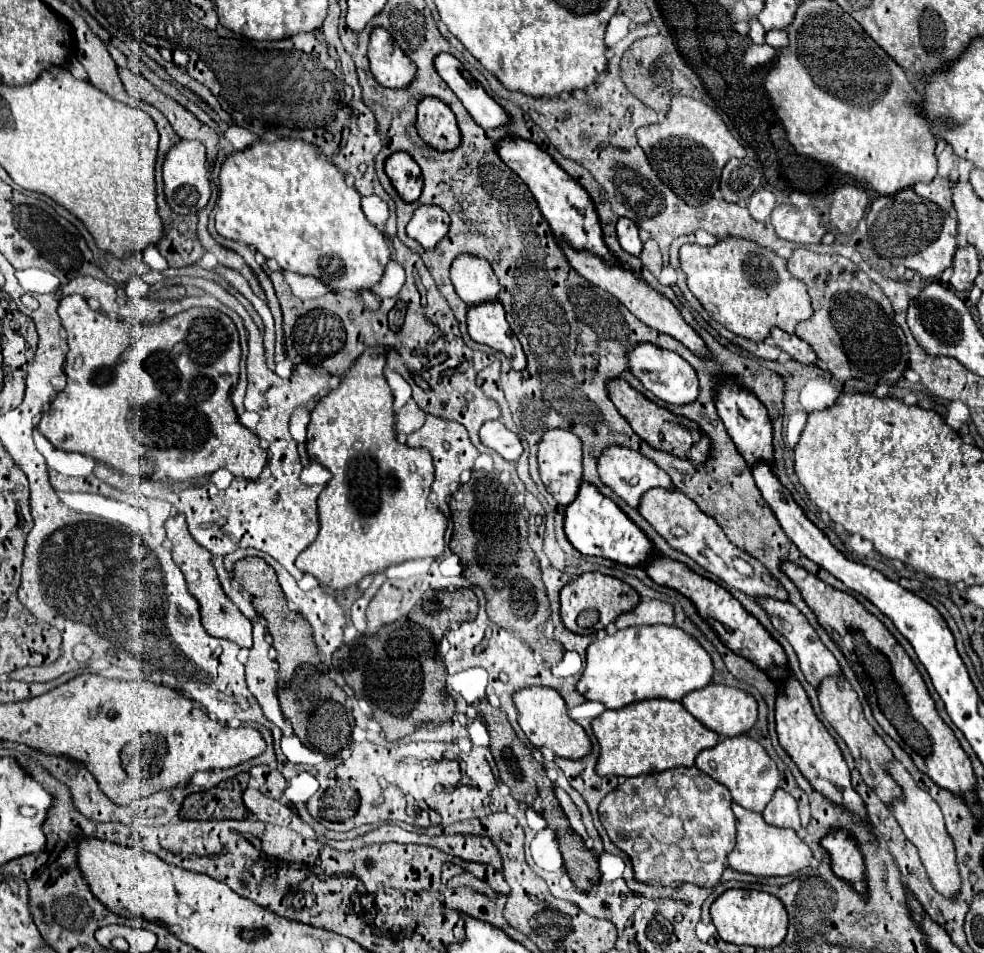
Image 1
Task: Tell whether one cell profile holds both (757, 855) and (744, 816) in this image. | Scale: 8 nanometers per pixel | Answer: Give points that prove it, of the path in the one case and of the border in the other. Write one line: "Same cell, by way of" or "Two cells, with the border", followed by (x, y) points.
Same cell, by way of (758, 848)

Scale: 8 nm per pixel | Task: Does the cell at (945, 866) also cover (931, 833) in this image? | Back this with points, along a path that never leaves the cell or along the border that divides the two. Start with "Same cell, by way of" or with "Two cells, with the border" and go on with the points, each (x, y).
Same cell, by way of (942, 850)

